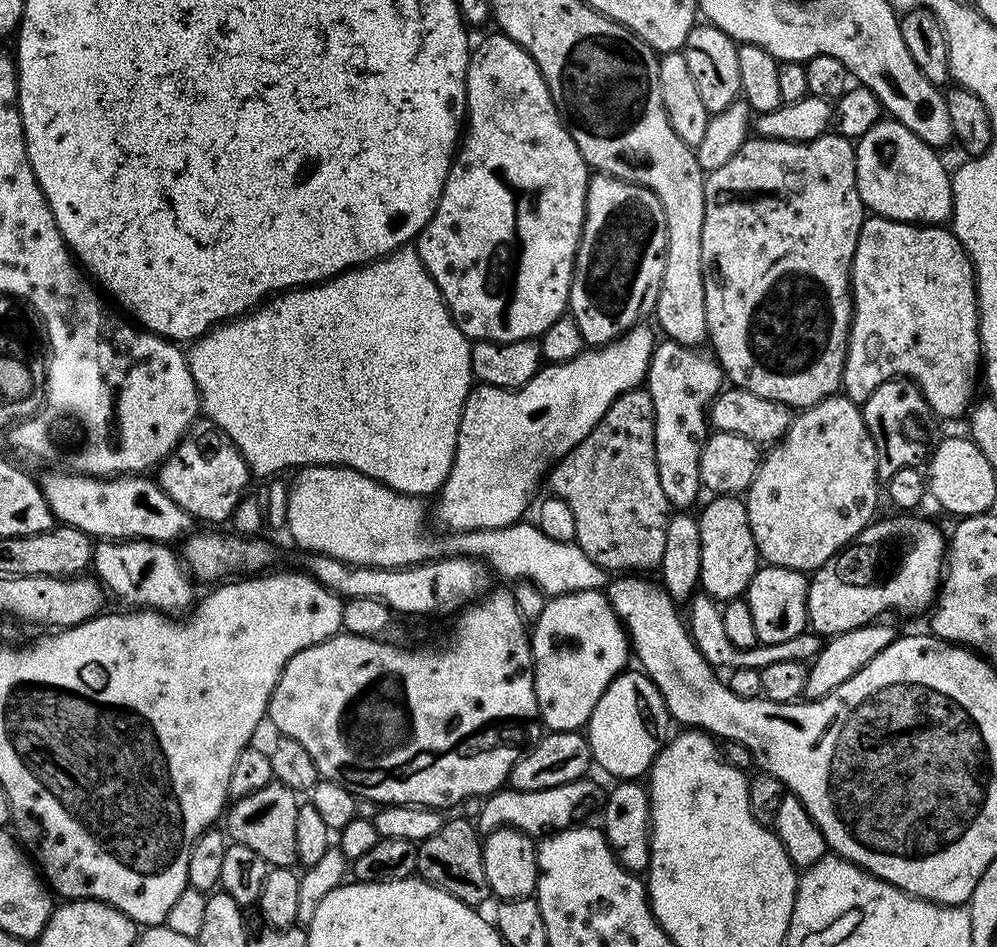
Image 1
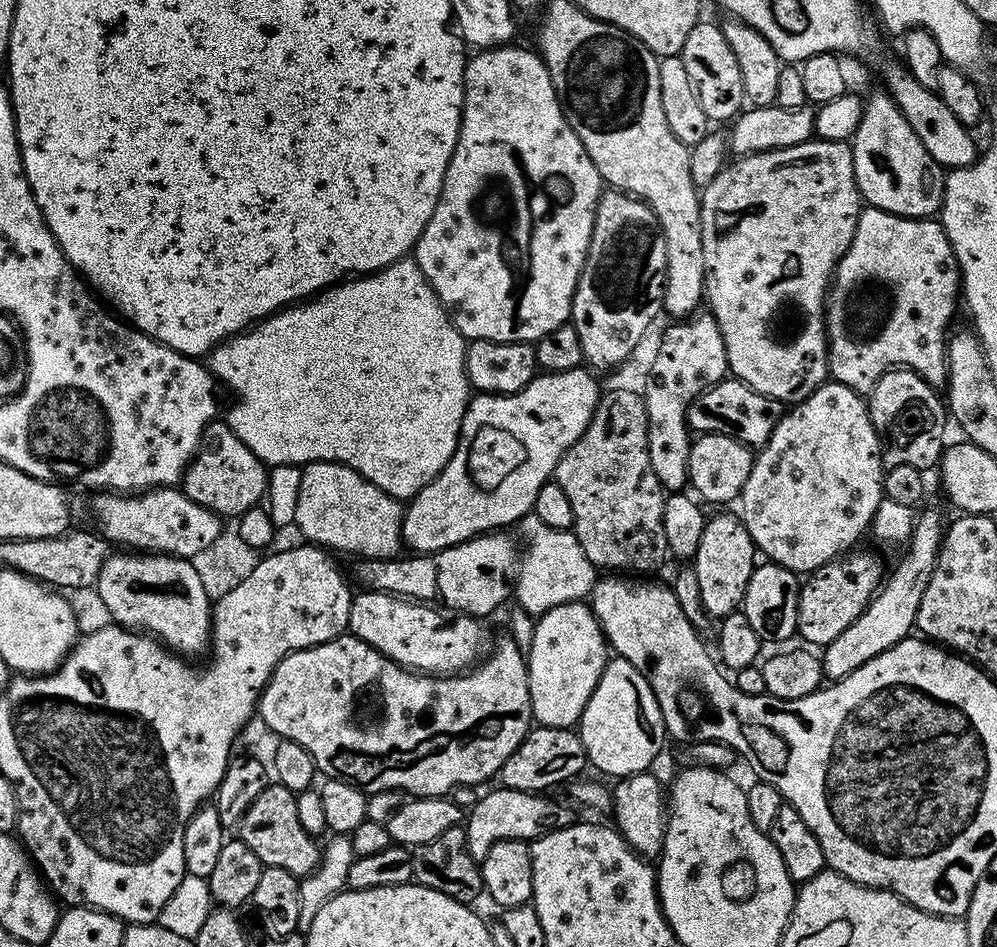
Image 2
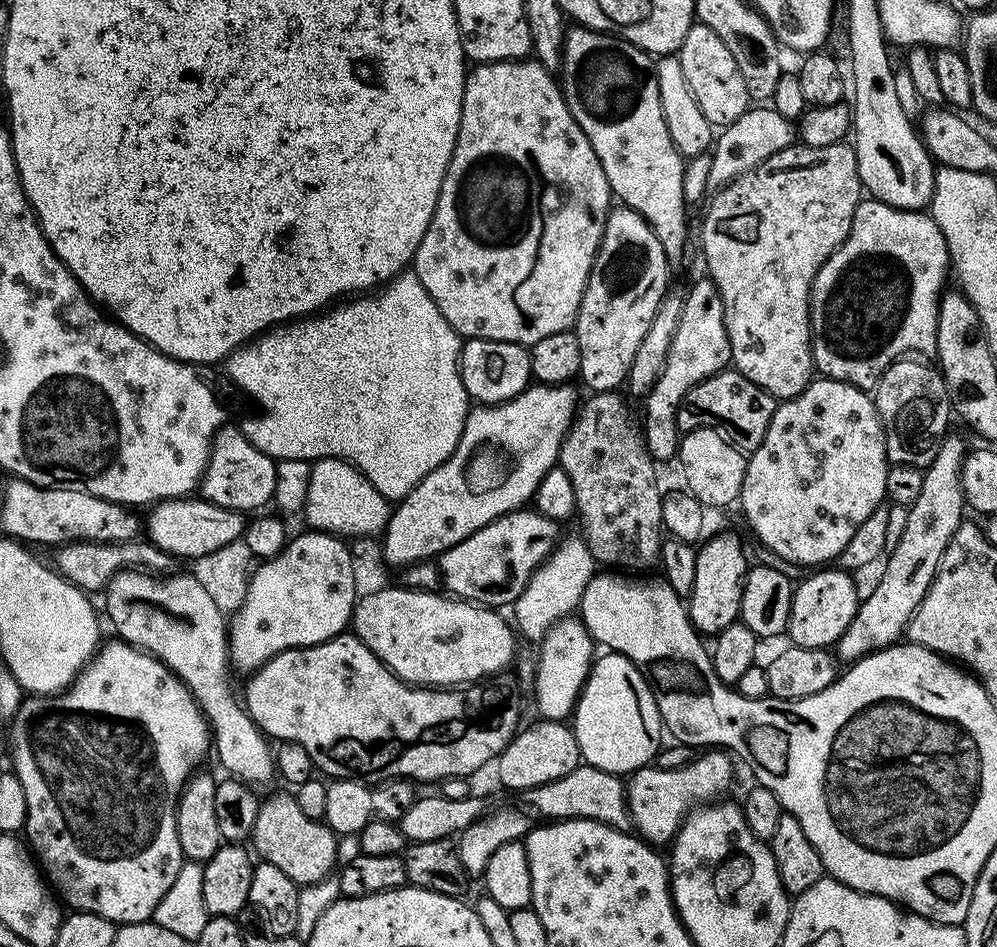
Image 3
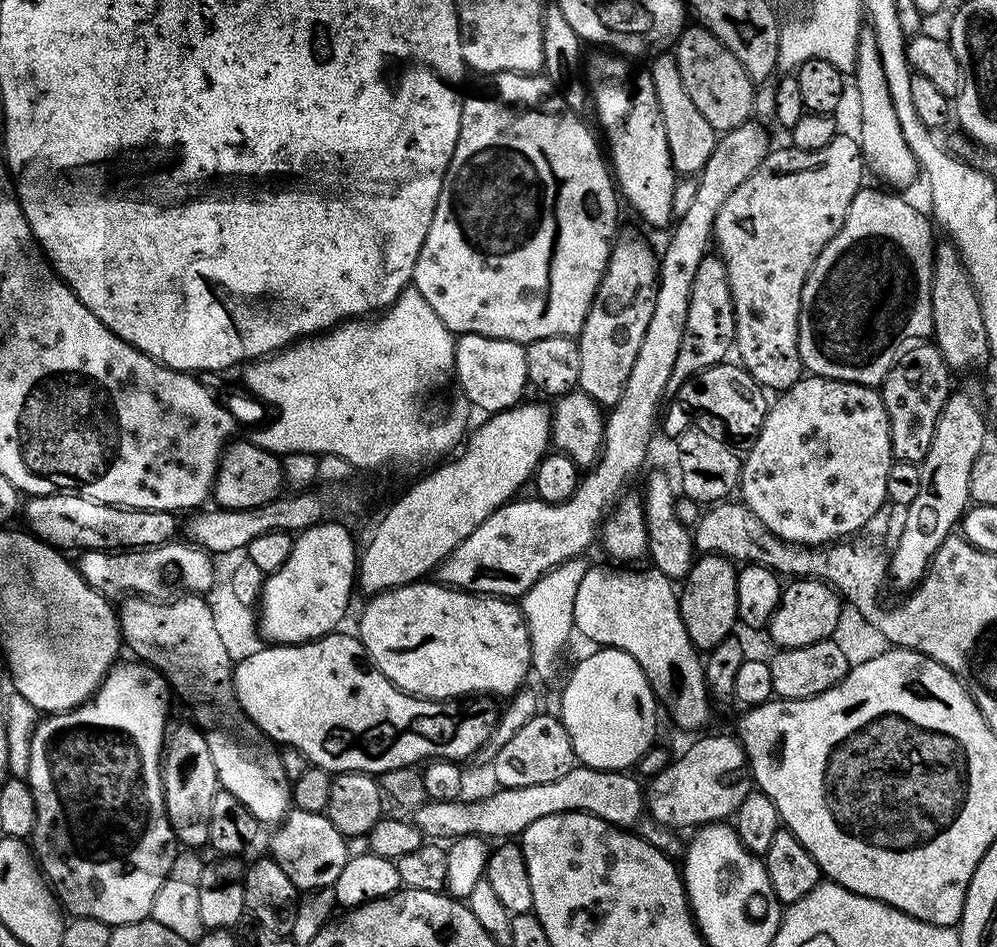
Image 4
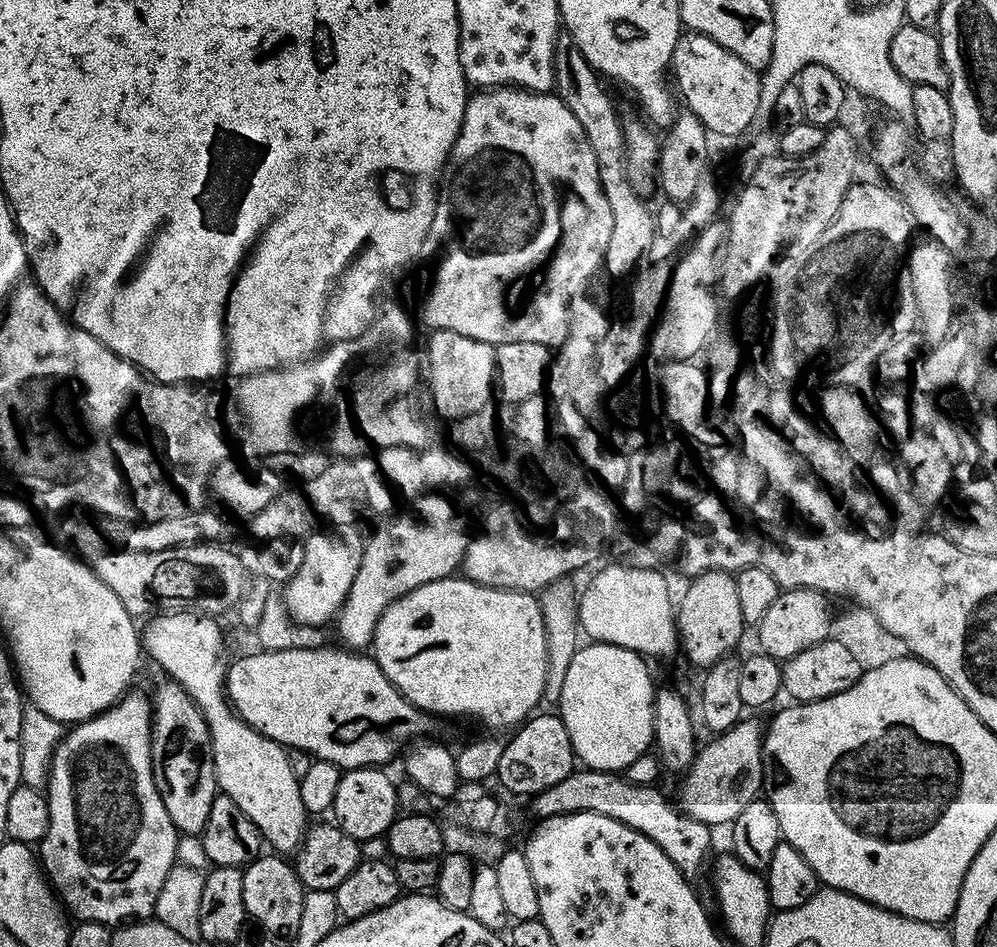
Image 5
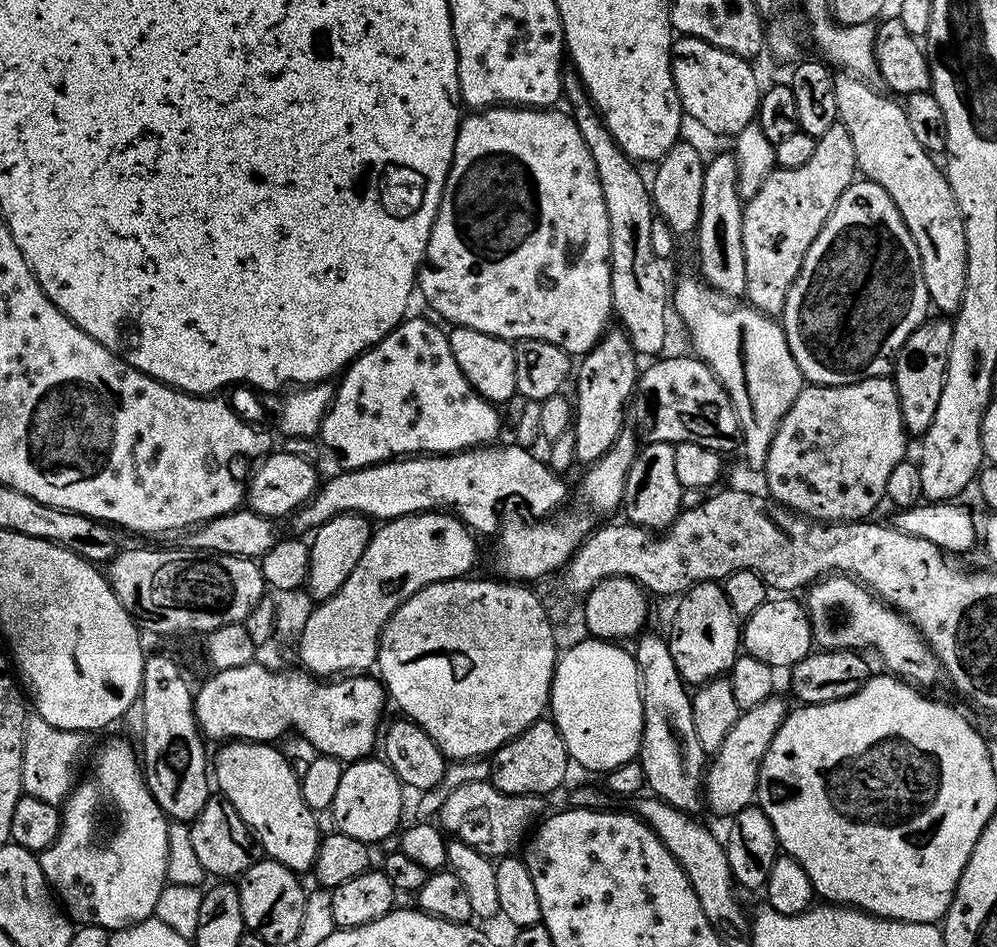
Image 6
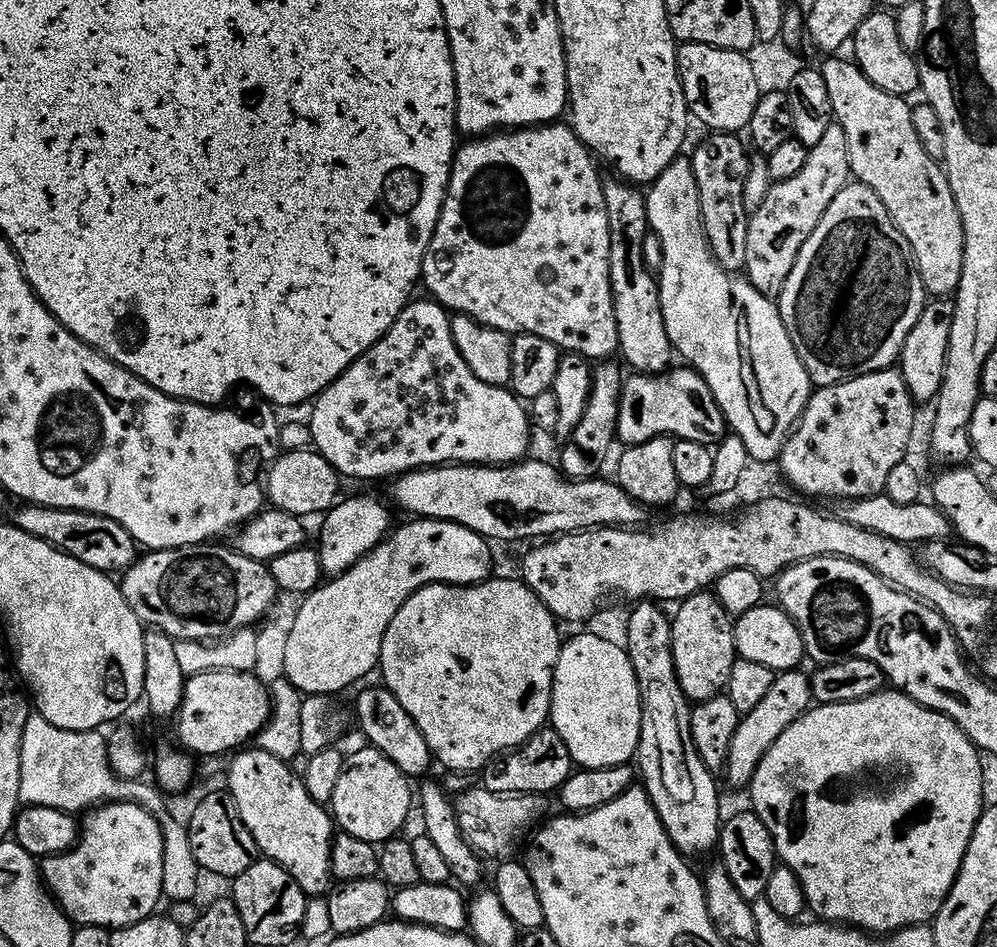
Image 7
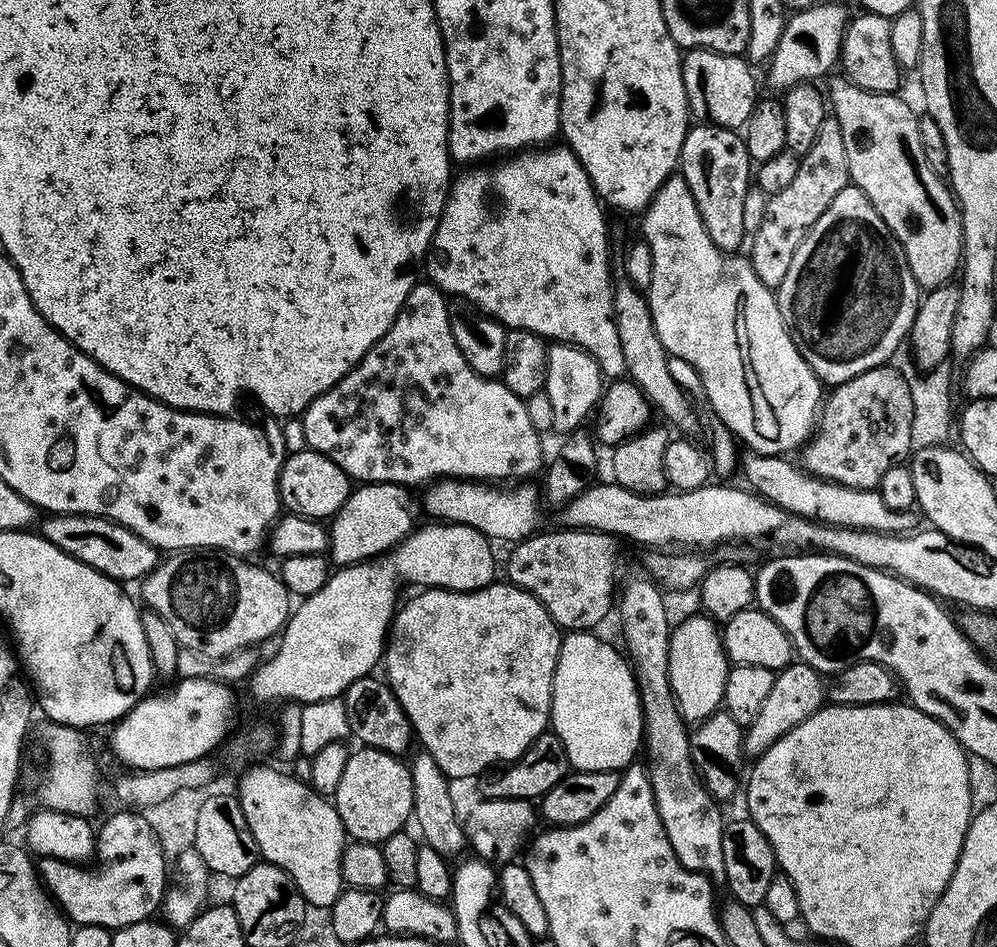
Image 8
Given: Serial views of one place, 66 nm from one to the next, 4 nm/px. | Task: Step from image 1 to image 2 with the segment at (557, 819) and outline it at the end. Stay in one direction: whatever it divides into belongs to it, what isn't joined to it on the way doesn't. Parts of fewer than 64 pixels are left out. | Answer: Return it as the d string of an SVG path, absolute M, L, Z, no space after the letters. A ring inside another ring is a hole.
M496 786L485 797L477 799L476 803L467 809L466 823L463 825L472 857L477 862L484 860L490 846L494 846L494 842L499 840L531 842L544 835L546 829L553 823L552 804L548 798L544 794Z

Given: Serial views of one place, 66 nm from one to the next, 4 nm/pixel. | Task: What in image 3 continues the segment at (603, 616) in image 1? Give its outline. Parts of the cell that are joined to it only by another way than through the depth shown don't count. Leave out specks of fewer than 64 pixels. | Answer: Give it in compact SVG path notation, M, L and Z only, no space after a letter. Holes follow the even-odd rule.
M565 618L554 625L538 644L536 662L536 708L546 720L567 721L573 715L576 699L588 681L588 672L594 659L594 641L583 620Z

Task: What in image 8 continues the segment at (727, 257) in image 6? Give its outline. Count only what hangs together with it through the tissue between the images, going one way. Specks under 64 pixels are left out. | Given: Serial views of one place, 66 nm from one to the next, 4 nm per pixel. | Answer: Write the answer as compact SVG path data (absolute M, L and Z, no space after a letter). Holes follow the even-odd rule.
M696 122L688 129L680 155L683 168L685 167L682 172L694 194L698 214L702 214L706 234L710 234L714 246L718 246L723 252L739 253L740 243L746 240L742 226L742 206L746 202L750 177L754 172L754 164L748 158L743 135L739 131L717 124Z

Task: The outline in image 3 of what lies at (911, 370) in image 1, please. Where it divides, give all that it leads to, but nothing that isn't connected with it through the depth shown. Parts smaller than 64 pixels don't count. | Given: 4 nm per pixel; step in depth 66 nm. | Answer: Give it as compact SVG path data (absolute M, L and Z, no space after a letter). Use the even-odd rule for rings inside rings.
M861 199L860 205L854 210L854 218L846 242L842 242L842 246L838 246L838 250L834 250L834 254L830 254L830 258L826 258L826 262L818 270L810 290L808 313L812 323L812 363L815 371L821 377L841 380L856 388L872 390L875 389L882 373L905 354L935 353L936 335L938 334L938 306L940 305L941 295L945 291L946 285L944 283L947 282L948 276L950 280L950 261L946 238L942 234L942 230L938 230L938 226L932 221L932 217L927 211L911 212L905 208L895 208L881 200Z

